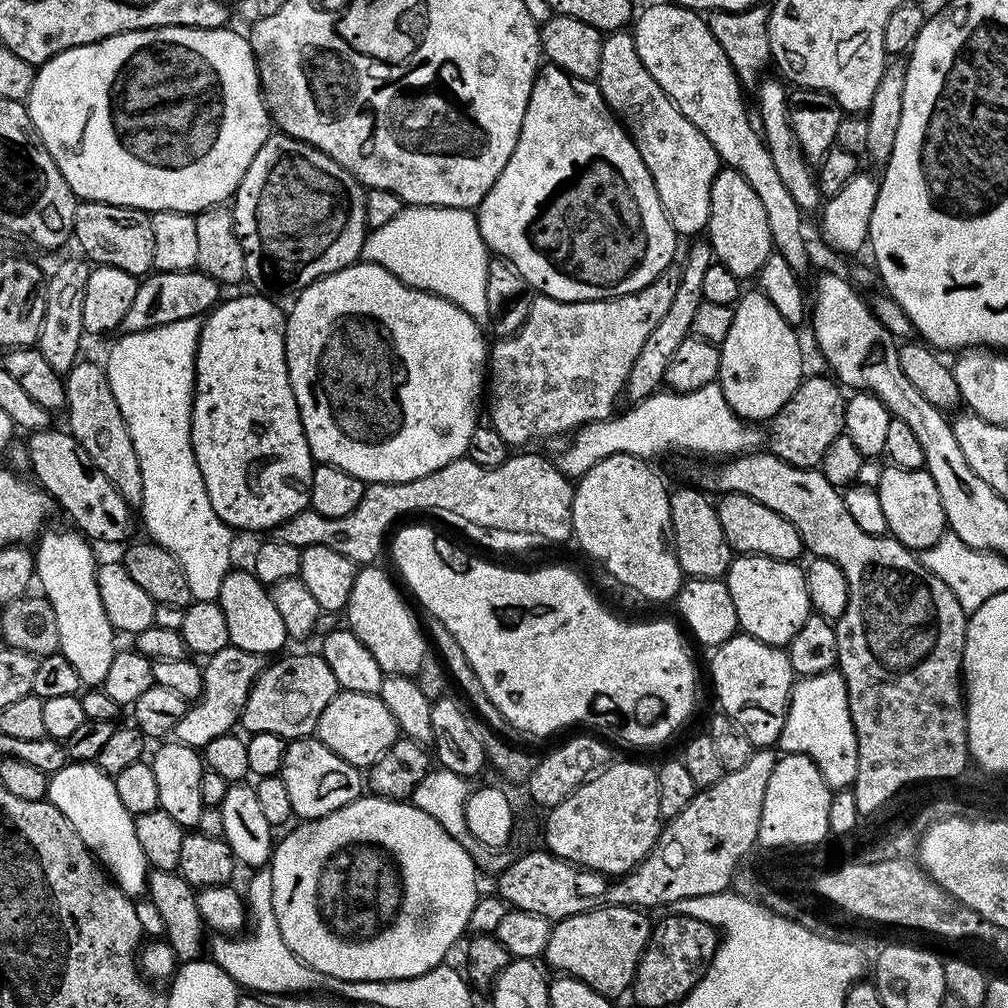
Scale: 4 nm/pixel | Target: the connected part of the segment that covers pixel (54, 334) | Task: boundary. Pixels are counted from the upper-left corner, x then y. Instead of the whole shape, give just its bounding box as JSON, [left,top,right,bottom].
[38,259,92,374]

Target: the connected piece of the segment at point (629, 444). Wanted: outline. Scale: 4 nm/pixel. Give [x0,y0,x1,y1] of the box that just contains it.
[566,382,762,477]

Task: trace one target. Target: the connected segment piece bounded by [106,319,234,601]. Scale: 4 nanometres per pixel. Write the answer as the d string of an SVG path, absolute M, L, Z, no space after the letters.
M194 319L170 322L170 326L158 326L141 332L125 332L119 337L121 340L108 352L106 371L110 382L110 390L114 390L114 402L118 402L118 410L122 410L122 418L130 430L134 450L138 454L138 462L142 466L143 502L140 507L140 514L142 514L144 524L151 535L149 537L153 543L162 545L164 549L170 550L178 558L179 565L182 566L183 572L186 574L186 580L190 585L193 601L217 601L222 579L232 568L230 562L232 560L232 536L234 534L228 524L222 522L210 506L209 495L206 494L205 483L202 482L202 470L198 470L198 462L194 458L194 450L192 449L192 394L196 391L196 351L200 341L200 326L201 321Z

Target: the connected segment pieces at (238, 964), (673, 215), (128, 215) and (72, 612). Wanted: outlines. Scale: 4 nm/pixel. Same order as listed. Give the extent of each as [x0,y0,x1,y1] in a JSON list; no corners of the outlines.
[[210,870,326,996],[598,30,721,237],[72,200,154,278],[34,528,118,685]]

